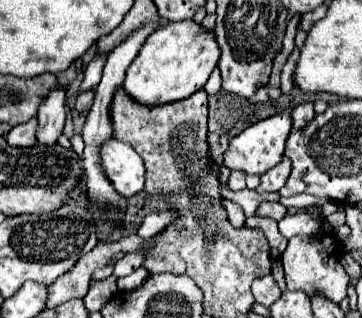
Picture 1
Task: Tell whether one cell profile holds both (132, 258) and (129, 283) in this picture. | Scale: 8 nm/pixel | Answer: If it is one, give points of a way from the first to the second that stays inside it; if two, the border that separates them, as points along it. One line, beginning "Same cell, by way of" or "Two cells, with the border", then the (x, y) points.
Two cells, with the border (117, 279), (130, 275), (131, 273), (133, 273), (133, 271), (136, 271), (139, 267), (142, 266)

